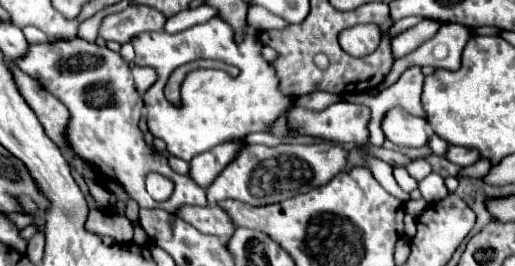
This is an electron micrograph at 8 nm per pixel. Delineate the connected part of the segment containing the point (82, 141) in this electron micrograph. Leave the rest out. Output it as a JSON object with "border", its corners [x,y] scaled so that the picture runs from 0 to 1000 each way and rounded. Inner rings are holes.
{"border":[[[144,139],[66,162],[54,177],[54,199],[43,222],[31,222],[31,244],[43,274],[70,297],[82,327],[89,327],[93,350],[113,365],[132,402],[136,553],[159,598],[167,598],[167,613],[183,620],[198,658],[206,658],[217,680],[229,680],[272,778],[311,778],[318,793],[342,801],[346,778],[357,771],[400,771],[396,711],[381,703],[381,688],[369,665],[353,665],[330,643],[322,590],[311,583],[295,545],[283,545],[280,500],[268,485],[280,387],[260,327],[252,252],[233,214],[233,199]],[[291,643],[338,673],[342,711],[326,756],[303,763],[283,726],[280,673]]]}

